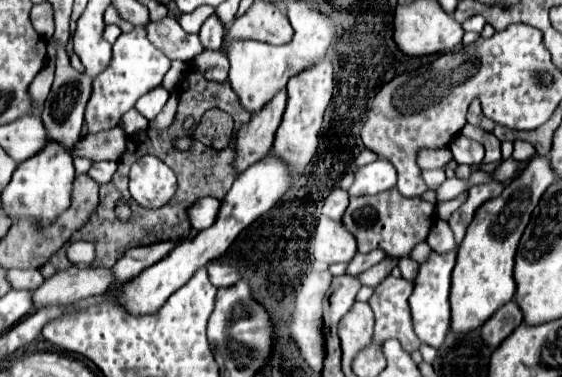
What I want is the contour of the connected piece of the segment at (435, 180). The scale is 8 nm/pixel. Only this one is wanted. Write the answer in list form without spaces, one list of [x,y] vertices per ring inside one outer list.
[[[423,169],[421,177],[423,177],[427,189],[437,189],[445,181],[445,171],[443,169]]]

